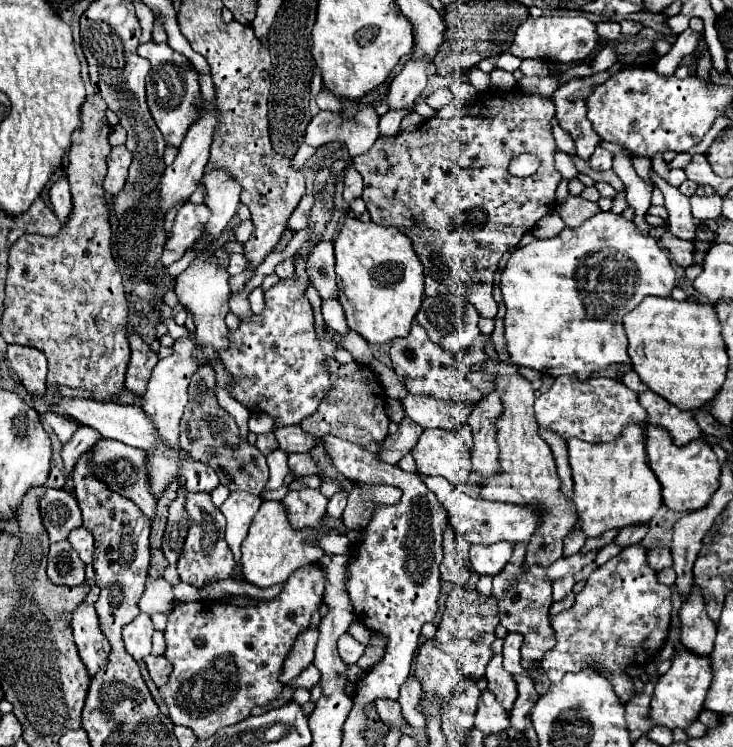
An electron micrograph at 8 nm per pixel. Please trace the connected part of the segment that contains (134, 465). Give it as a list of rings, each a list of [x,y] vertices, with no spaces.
[[[102,439],[100,443],[96,443],[96,455],[94,455],[94,467],[92,467],[92,473],[102,479],[112,491],[128,497],[130,501],[134,501],[140,511],[152,521],[154,515],[156,515],[156,503],[158,499],[152,495],[152,487],[148,483],[148,465],[144,463],[144,453],[146,451],[140,451],[140,449],[134,449],[134,447],[128,447],[120,441],[112,441],[112,439]]]

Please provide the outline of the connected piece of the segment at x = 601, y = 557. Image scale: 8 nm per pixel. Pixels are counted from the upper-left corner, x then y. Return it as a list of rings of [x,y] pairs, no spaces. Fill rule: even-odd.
[[[610,543],[610,545],[606,545],[606,547],[602,547],[600,551],[598,551],[598,555],[596,555],[596,565],[604,565],[606,561],[610,561],[614,555],[618,555],[622,551],[622,547],[618,547],[616,543]]]

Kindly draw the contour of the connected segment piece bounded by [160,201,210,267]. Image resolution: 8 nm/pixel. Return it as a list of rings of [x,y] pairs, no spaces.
[[[188,201],[184,207],[180,207],[172,225],[172,235],[164,245],[160,265],[170,267],[174,261],[182,259],[184,253],[202,237],[208,219],[210,219],[210,211],[204,203],[194,205]]]

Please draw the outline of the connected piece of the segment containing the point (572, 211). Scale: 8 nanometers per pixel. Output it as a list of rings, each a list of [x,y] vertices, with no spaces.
[[[568,197],[558,207],[558,211],[560,211],[560,217],[564,219],[566,227],[580,227],[586,219],[600,213],[600,207],[598,207],[598,203],[590,203],[580,197]]]

